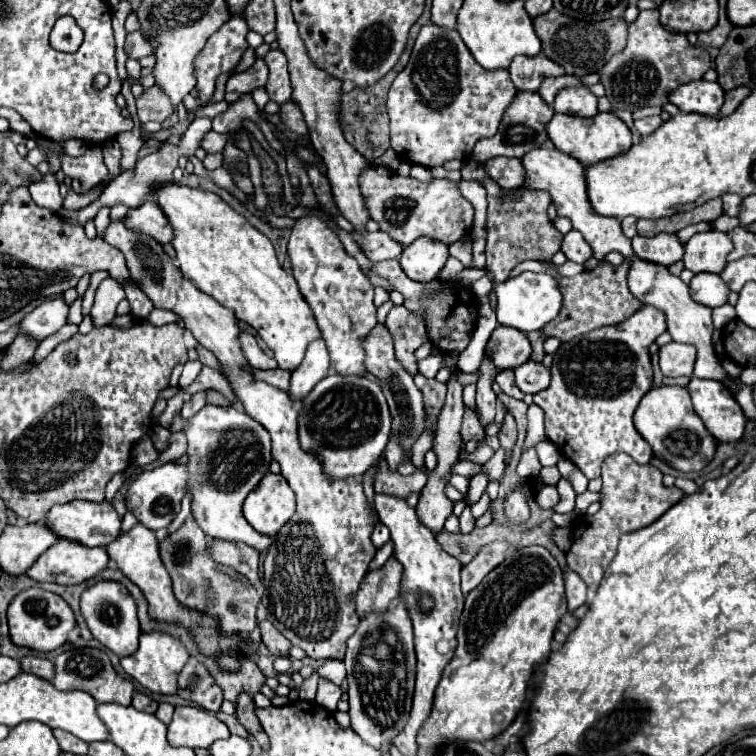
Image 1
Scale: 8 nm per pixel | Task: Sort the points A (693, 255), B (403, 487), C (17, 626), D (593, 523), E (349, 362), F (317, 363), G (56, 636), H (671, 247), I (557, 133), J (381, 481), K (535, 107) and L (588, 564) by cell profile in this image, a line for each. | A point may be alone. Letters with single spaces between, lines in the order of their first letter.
A
B J
C G
D L
E
F
H
I
K

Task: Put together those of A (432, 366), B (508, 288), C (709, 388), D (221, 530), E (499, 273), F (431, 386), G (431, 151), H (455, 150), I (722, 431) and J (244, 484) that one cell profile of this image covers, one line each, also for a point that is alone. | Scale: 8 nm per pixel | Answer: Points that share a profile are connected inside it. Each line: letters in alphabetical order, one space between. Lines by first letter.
A
B
C I
D J
E
F
G H

